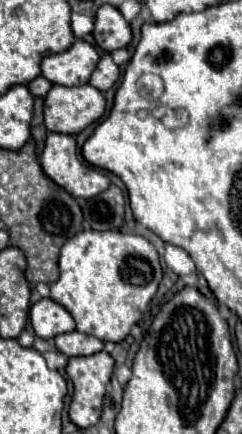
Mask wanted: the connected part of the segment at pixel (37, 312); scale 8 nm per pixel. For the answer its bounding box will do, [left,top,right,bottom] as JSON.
[30,299,76,339]

